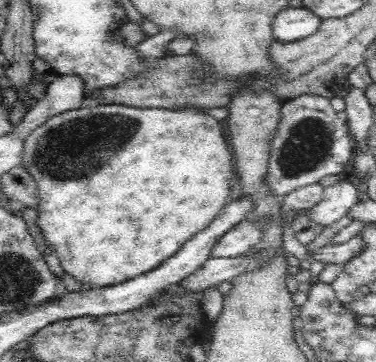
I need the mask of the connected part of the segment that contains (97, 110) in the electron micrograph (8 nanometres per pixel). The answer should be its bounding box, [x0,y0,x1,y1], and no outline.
[20,104,236,289]

